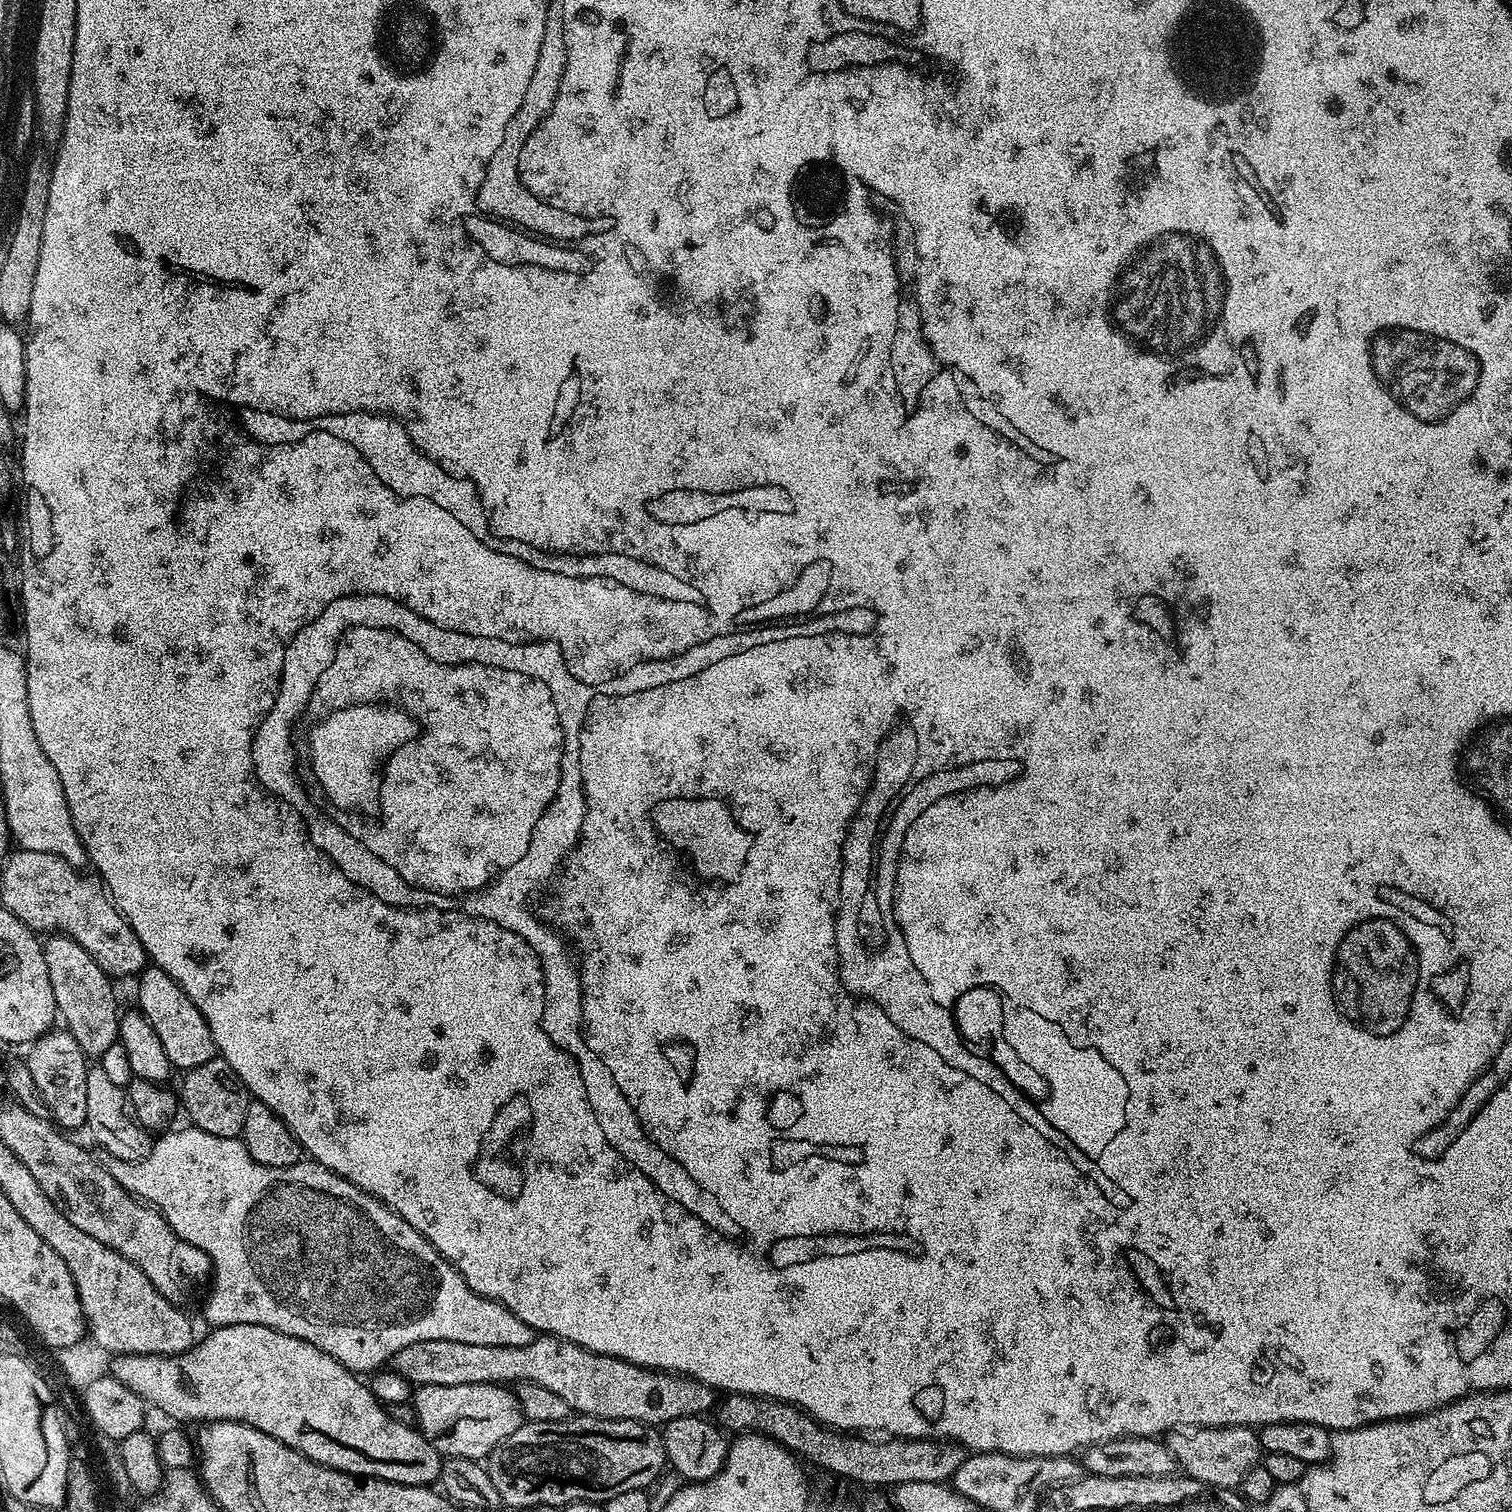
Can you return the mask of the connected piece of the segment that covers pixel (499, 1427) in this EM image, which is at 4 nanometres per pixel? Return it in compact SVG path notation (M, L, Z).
M498 1384L422 1386L415 1389L410 1403L417 1412L418 1431L444 1458L483 1461L525 1423L515 1391Z

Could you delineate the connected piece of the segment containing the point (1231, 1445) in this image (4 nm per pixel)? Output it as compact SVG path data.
M1242 1426L1173 1430L1167 1433L1166 1443L1183 1475L1217 1490L1239 1489L1243 1485L1244 1475L1262 1456L1259 1435L1253 1429Z

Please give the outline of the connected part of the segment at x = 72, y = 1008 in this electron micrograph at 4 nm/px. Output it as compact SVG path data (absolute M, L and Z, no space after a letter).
M63 934L49 936L52 937L45 939L42 944L43 957L46 958L57 1013L84 1054L91 1059L99 1059L110 1046L119 1041L122 1014L118 1010L113 979L73 939Z

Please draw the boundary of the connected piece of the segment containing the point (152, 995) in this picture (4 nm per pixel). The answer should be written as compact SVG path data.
M155 966L145 967L139 973L139 980L140 985L136 988L136 1000L140 1003L137 1004L138 1011L146 1018L146 1022L150 1022L150 1026L154 1026L154 1034L158 1034L162 1050L166 1050L166 1058L170 1058L173 1069L197 1068L202 1066L202 1062L217 1059L216 1043L210 1034L210 1026L206 1018L202 1018L198 1006L190 1002L182 986L178 986L170 974Z

